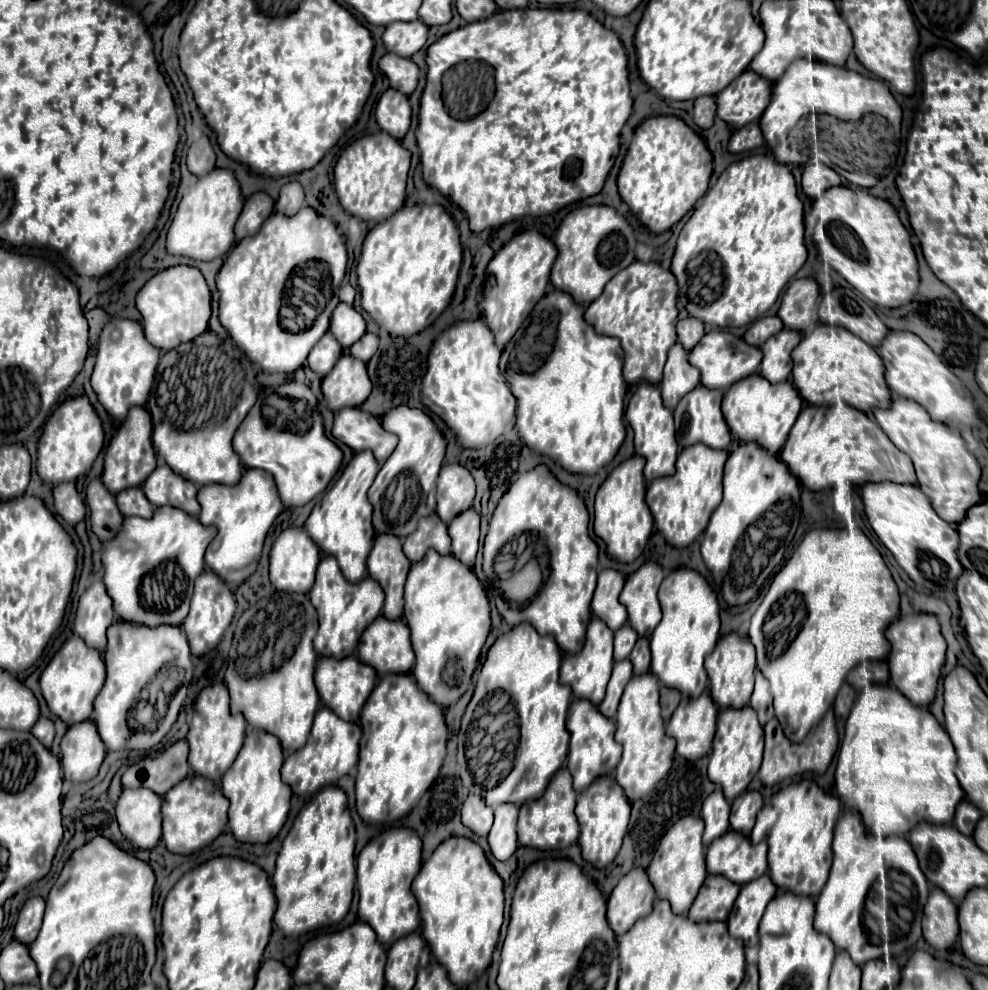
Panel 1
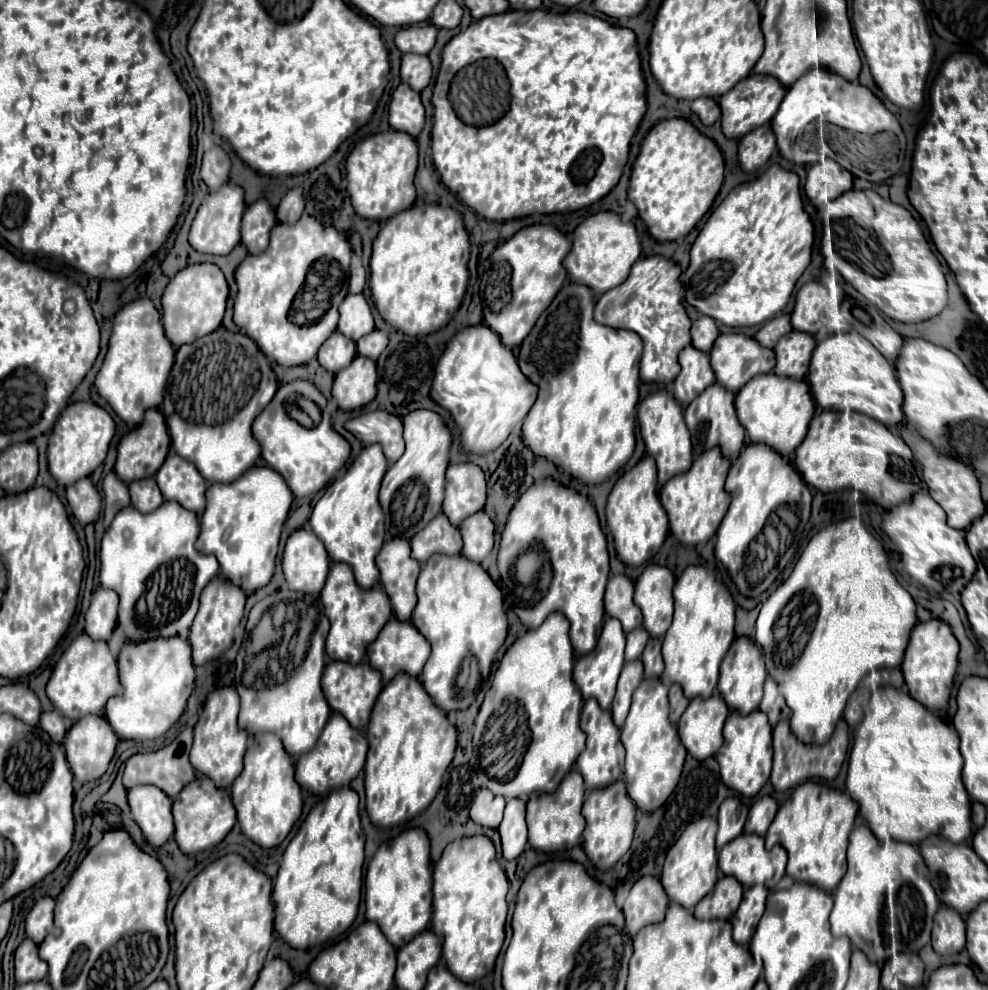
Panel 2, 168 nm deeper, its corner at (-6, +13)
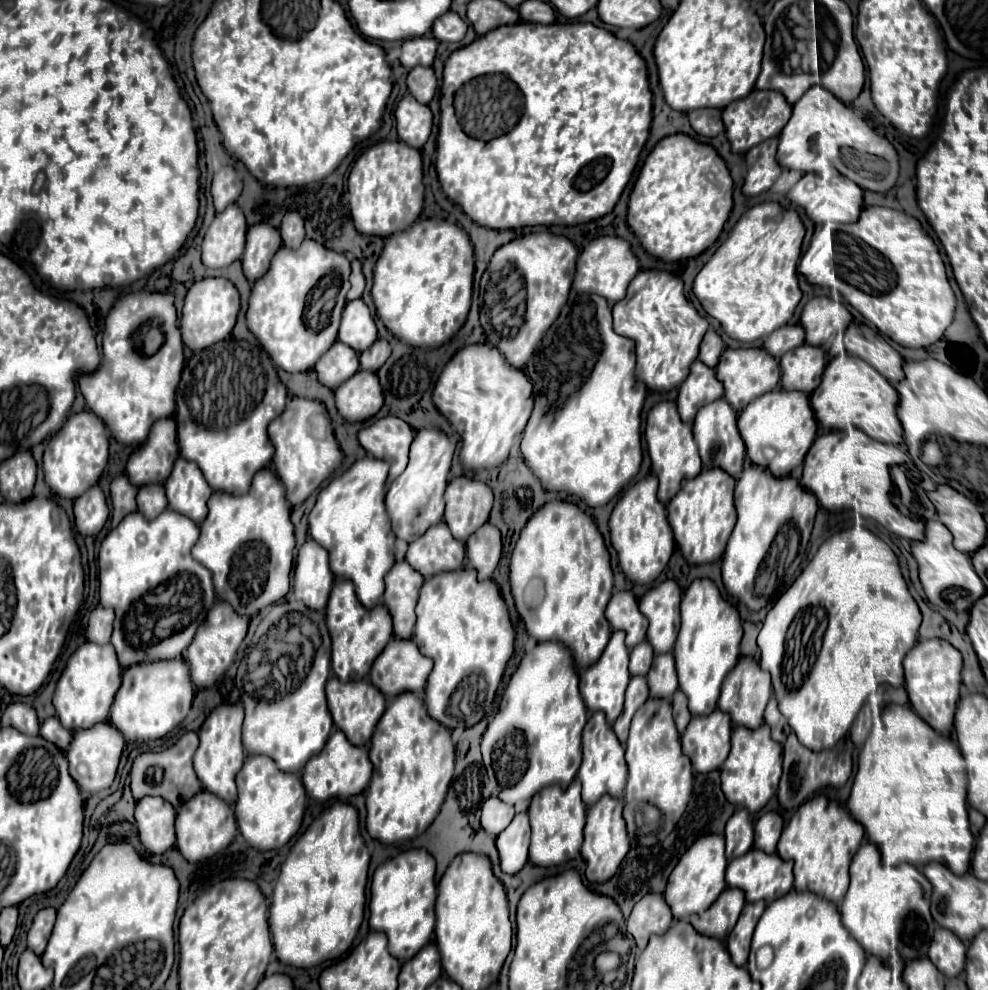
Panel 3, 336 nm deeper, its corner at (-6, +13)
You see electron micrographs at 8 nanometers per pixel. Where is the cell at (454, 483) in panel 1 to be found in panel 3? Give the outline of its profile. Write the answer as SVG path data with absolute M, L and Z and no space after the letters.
M456 477L448 483L444 521L458 541L466 541L480 525L488 521L492 509L492 489L480 479Z

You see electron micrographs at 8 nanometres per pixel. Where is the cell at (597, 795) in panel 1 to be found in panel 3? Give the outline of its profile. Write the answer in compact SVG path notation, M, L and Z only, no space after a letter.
M602 797L598 803L588 807L588 819L584 827L584 845L580 853L588 863L586 879L590 883L608 881L616 873L624 855L630 849L630 837L628 837L626 823L622 817L622 807L624 807L622 799L616 799L616 797Z

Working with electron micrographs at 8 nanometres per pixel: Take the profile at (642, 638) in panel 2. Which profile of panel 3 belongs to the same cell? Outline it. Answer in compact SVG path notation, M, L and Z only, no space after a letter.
M648 641L638 643L638 645L630 651L630 673L632 673L632 675L646 675L648 669L650 669L652 657L654 657L654 651L652 651L650 643L648 643Z

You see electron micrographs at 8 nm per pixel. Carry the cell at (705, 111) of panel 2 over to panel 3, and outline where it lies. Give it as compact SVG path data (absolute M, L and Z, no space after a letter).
M694 109L688 113L688 119L696 133L704 137L714 137L724 131L724 123L720 115L722 115L720 109Z

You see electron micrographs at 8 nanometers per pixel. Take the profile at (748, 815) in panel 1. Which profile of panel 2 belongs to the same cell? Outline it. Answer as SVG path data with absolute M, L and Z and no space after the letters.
M760 797L760 799L756 799L756 803L752 805L752 809L748 813L746 833L764 835L768 831L770 823L776 817L776 811L778 811L778 803L772 797Z

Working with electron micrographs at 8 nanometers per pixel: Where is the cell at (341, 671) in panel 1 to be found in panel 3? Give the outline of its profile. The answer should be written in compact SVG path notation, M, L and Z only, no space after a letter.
M332 677L326 683L326 699L328 699L328 709L332 713L336 727L340 731L344 731L344 735L350 739L350 743L368 745L372 731L374 731L378 719L382 717L382 713L386 709L386 697L368 679L342 683L336 677Z

